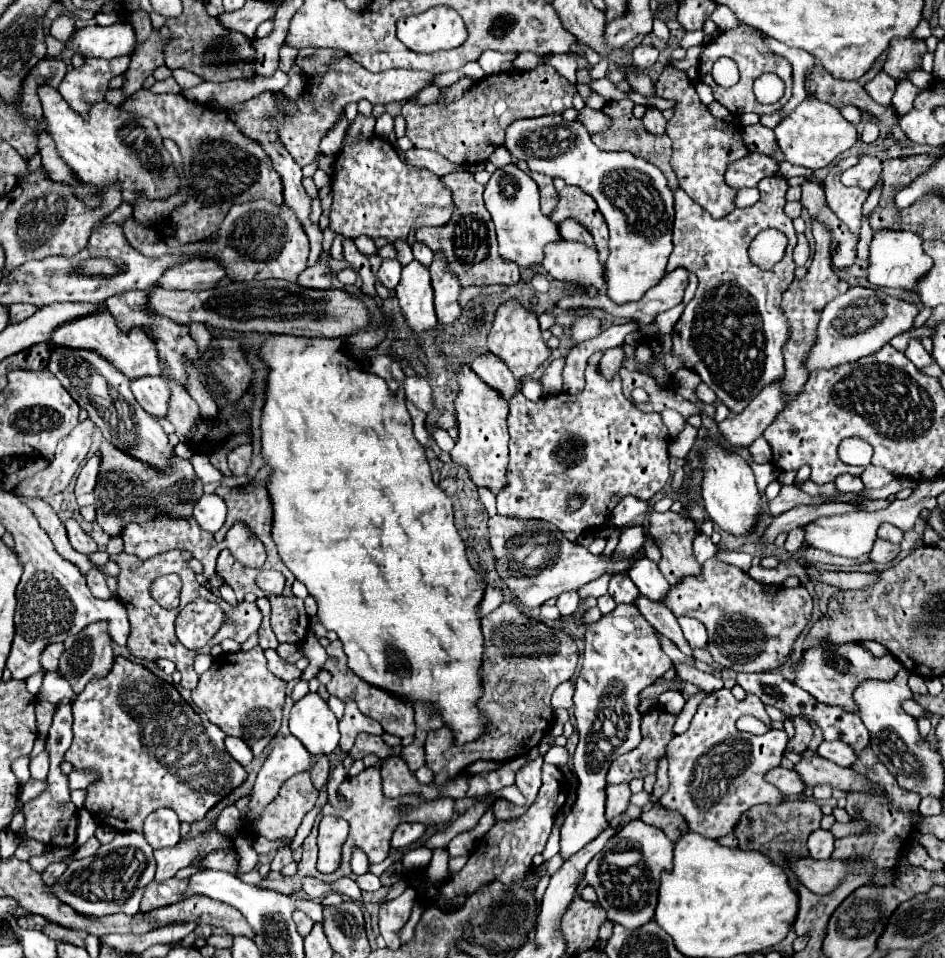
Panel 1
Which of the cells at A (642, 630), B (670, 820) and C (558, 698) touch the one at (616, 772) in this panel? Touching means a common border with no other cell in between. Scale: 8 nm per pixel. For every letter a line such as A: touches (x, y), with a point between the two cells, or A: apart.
A: touches (627, 752)
B: apart
C: apart

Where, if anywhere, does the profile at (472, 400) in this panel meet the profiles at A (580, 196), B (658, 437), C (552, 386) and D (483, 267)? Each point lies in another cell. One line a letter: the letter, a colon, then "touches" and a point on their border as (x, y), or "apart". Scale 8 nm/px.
A: apart
B: touches (508, 449)
C: apart
D: apart

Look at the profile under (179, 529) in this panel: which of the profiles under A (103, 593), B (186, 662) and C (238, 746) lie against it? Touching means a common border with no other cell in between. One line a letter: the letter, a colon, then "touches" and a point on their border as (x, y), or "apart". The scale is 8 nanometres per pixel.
A: apart
B: touches (158, 553)
C: apart

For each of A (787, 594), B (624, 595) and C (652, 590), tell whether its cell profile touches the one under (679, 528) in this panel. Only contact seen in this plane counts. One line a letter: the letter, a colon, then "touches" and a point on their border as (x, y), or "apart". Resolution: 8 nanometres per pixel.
A: touches (689, 576)
B: apart
C: touches (663, 575)

